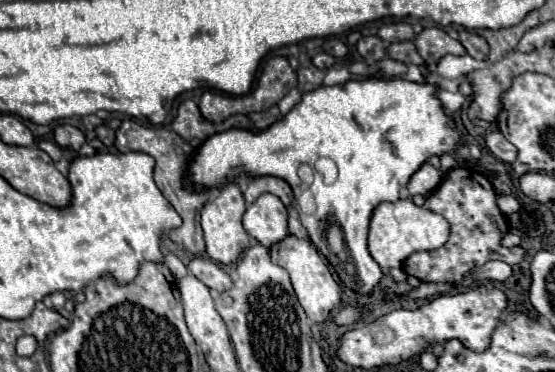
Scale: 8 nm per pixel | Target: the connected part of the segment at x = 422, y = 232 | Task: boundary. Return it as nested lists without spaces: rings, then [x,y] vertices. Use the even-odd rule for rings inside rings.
[[[398,199],[394,203],[380,203],[374,209],[372,221],[370,221],[370,235],[368,235],[368,251],[374,257],[374,261],[382,269],[402,267],[406,257],[410,257],[416,251],[434,251],[446,243],[450,235],[450,225],[442,215],[418,207],[412,203],[412,199]]]

